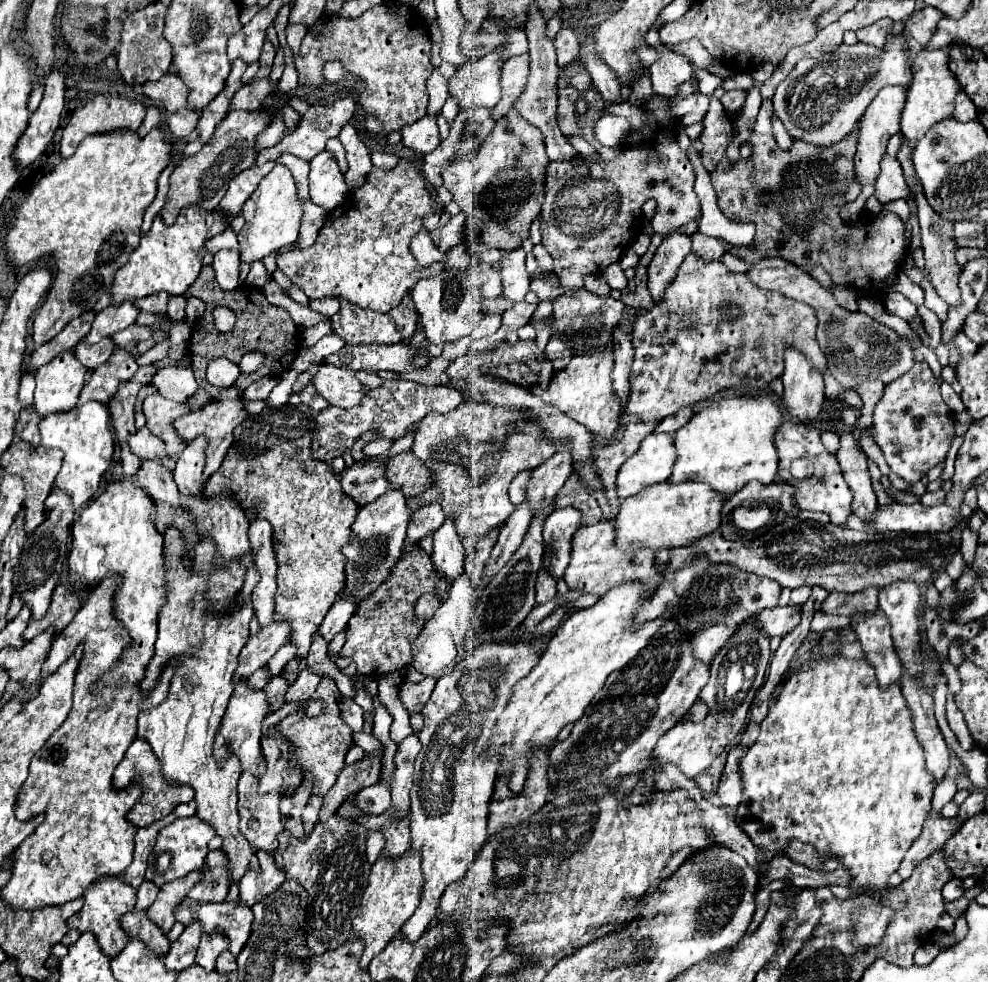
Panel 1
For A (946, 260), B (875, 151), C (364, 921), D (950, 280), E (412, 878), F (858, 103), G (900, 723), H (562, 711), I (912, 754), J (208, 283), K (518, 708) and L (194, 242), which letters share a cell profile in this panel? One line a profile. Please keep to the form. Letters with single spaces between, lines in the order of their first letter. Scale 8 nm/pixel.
A D
B
C E
F
G I
H K
J
L

